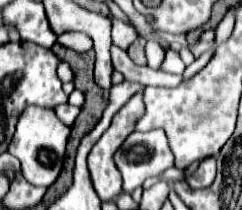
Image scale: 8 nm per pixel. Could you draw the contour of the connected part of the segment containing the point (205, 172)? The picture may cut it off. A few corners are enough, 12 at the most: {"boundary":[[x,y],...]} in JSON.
{"boundary":[[215,159],[199,163],[187,185],[193,189],[209,187],[215,179]]}

